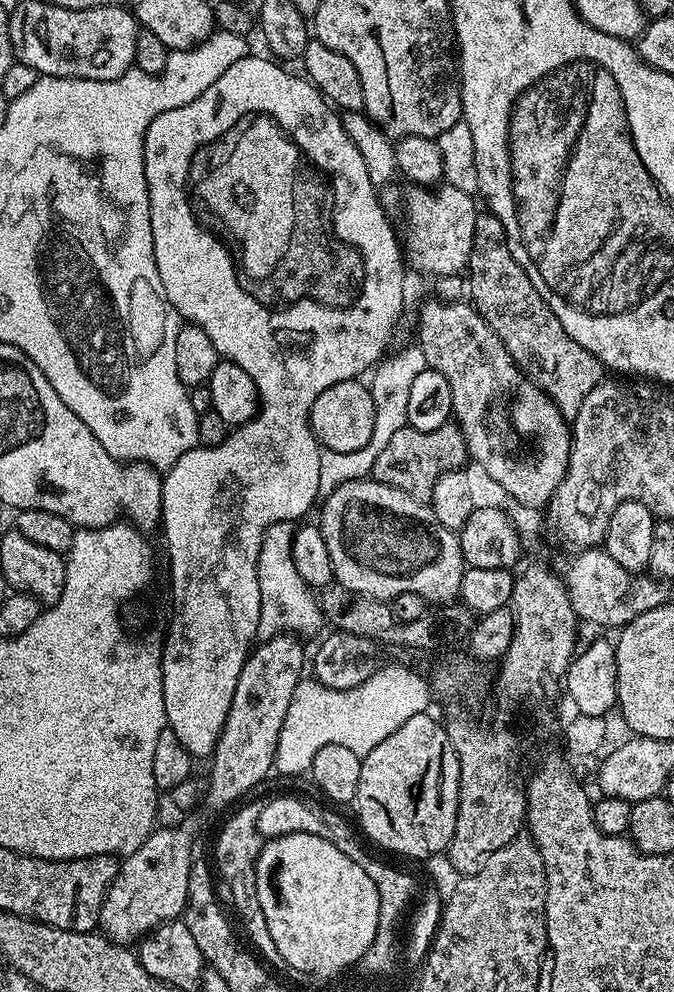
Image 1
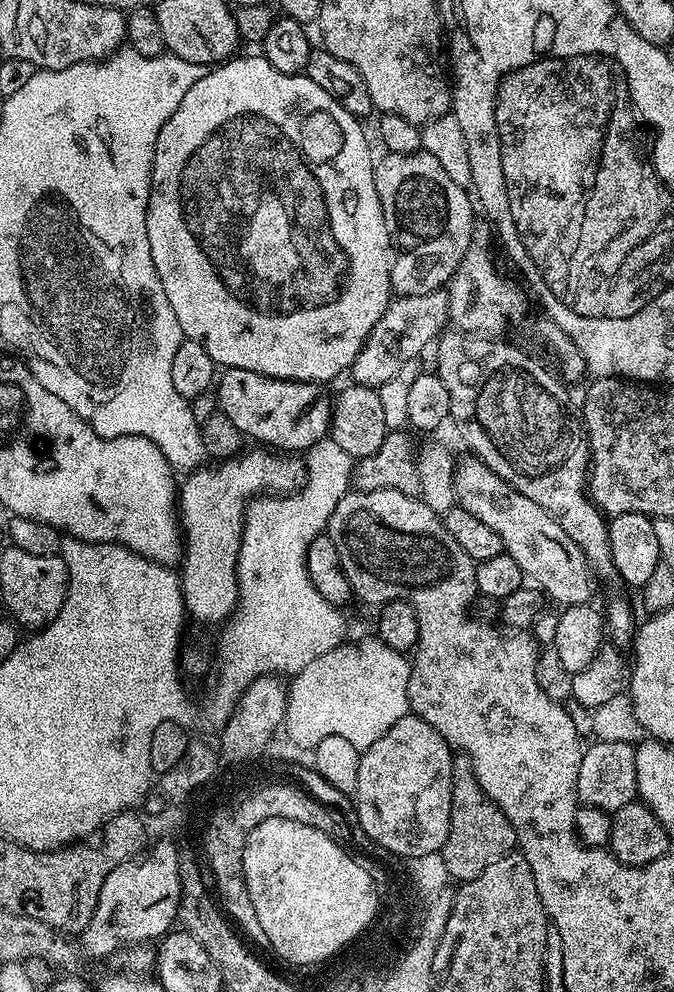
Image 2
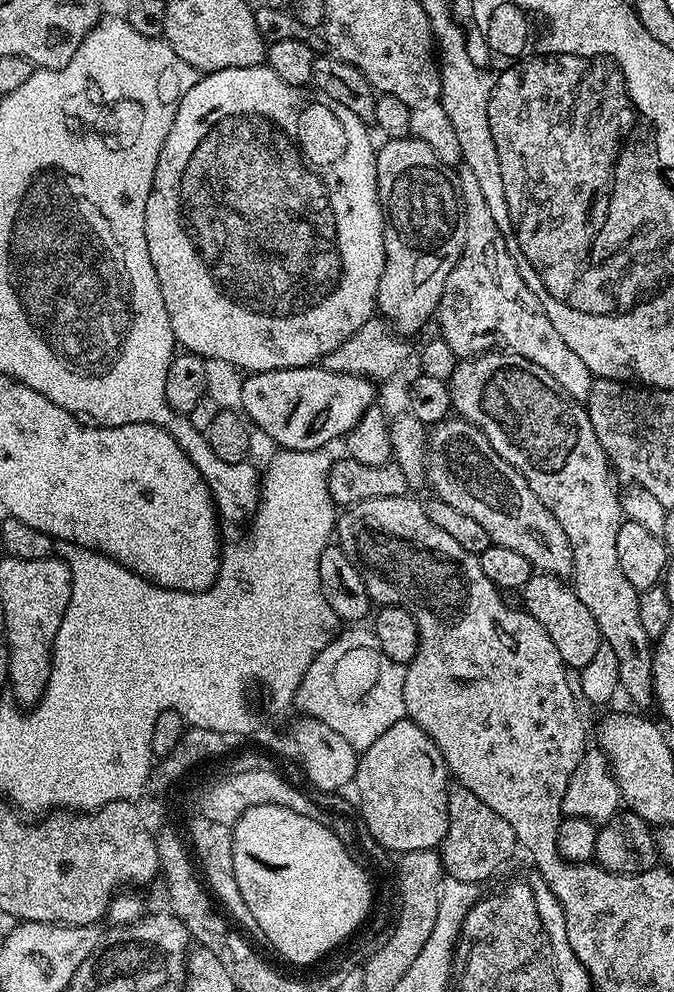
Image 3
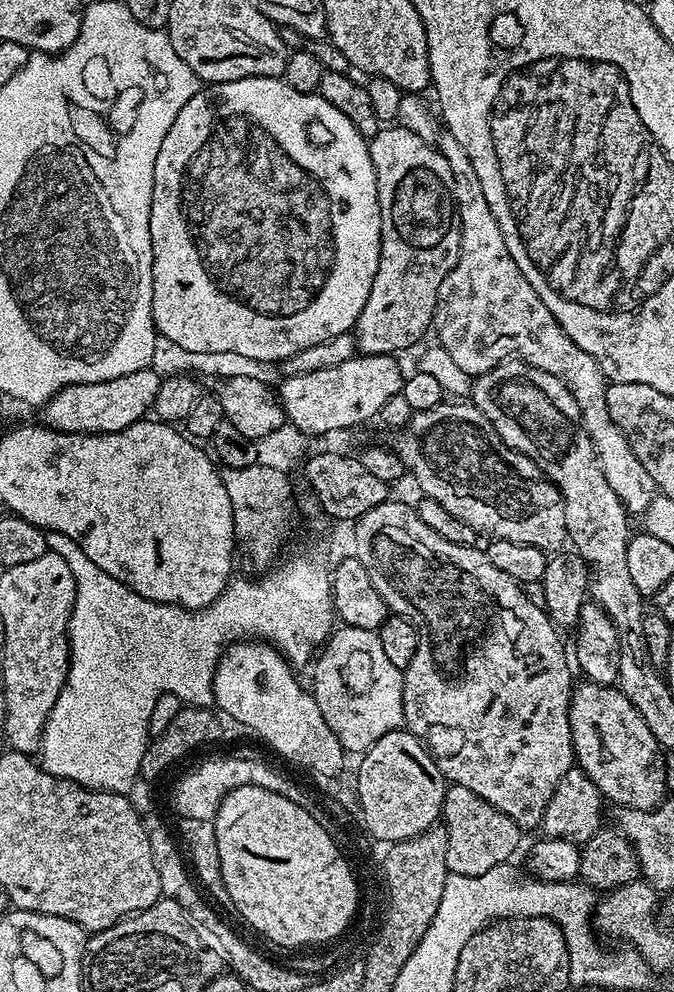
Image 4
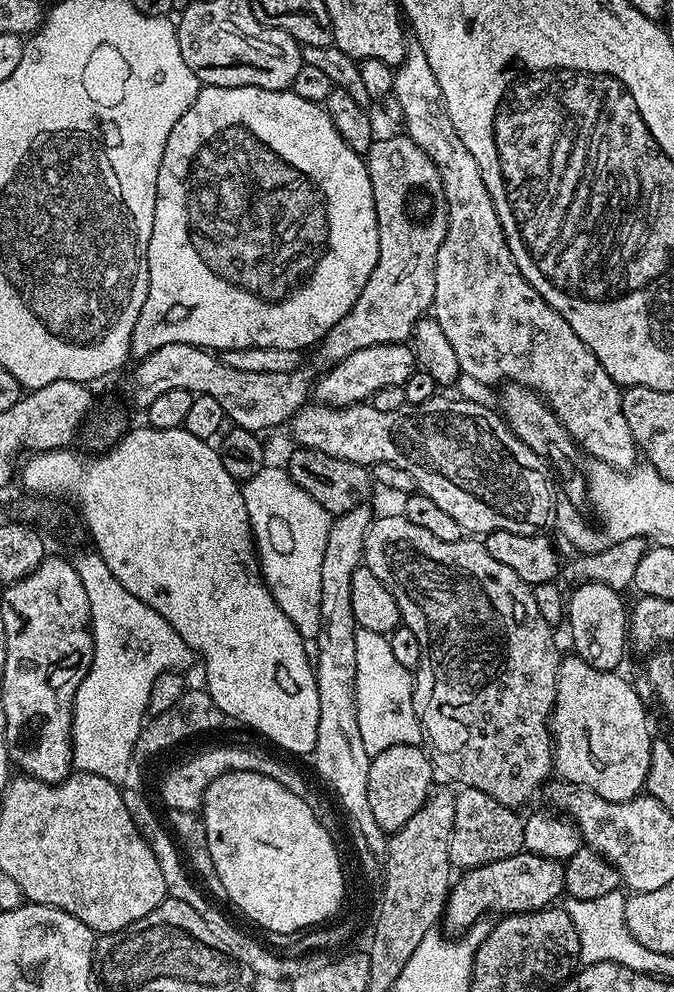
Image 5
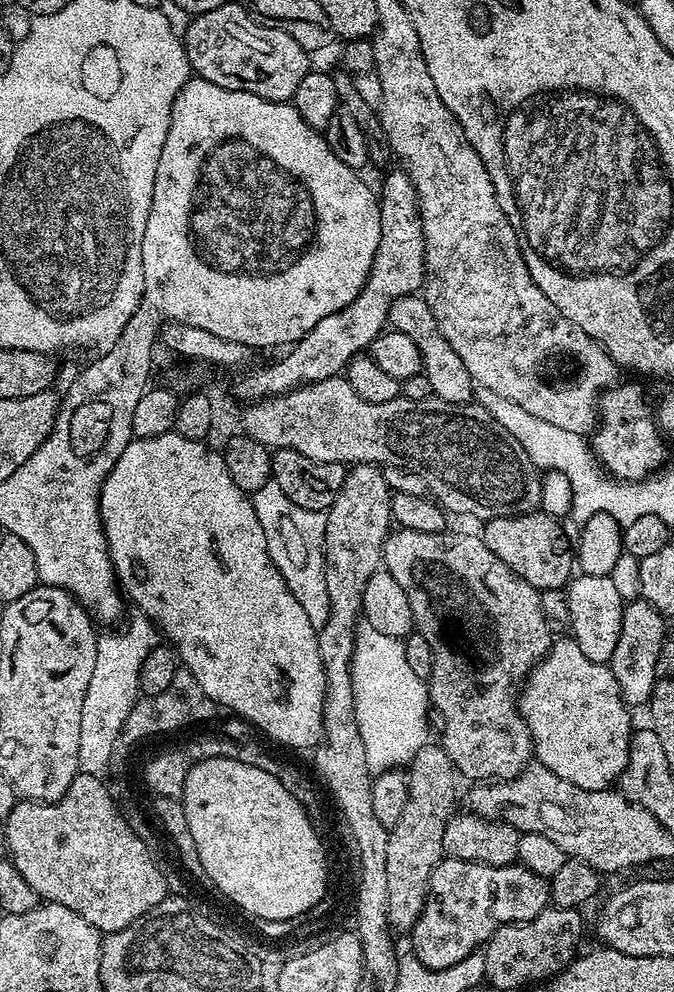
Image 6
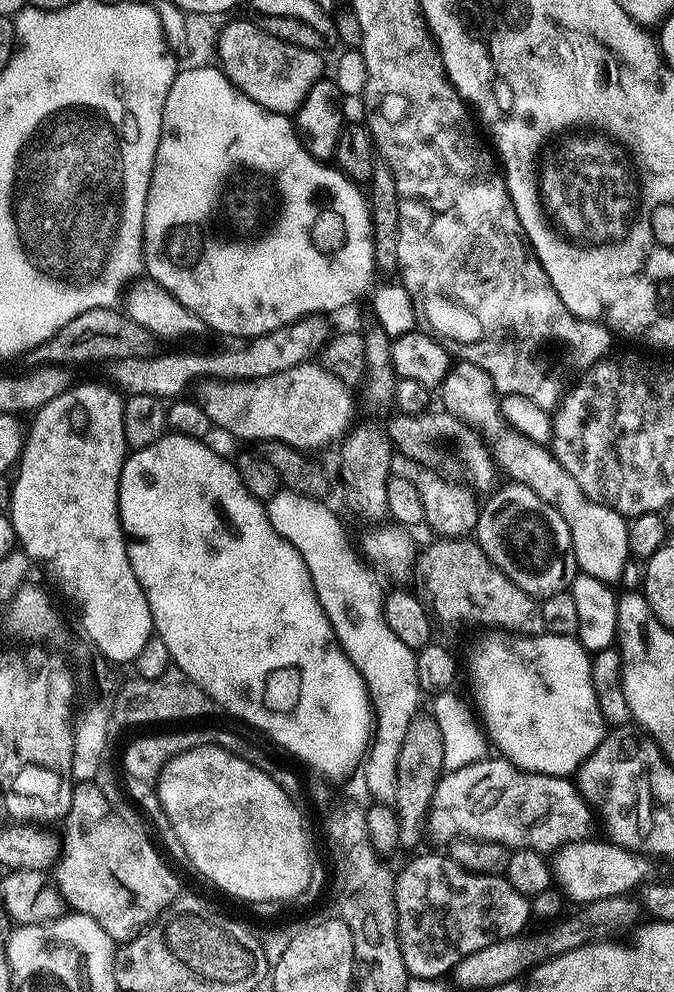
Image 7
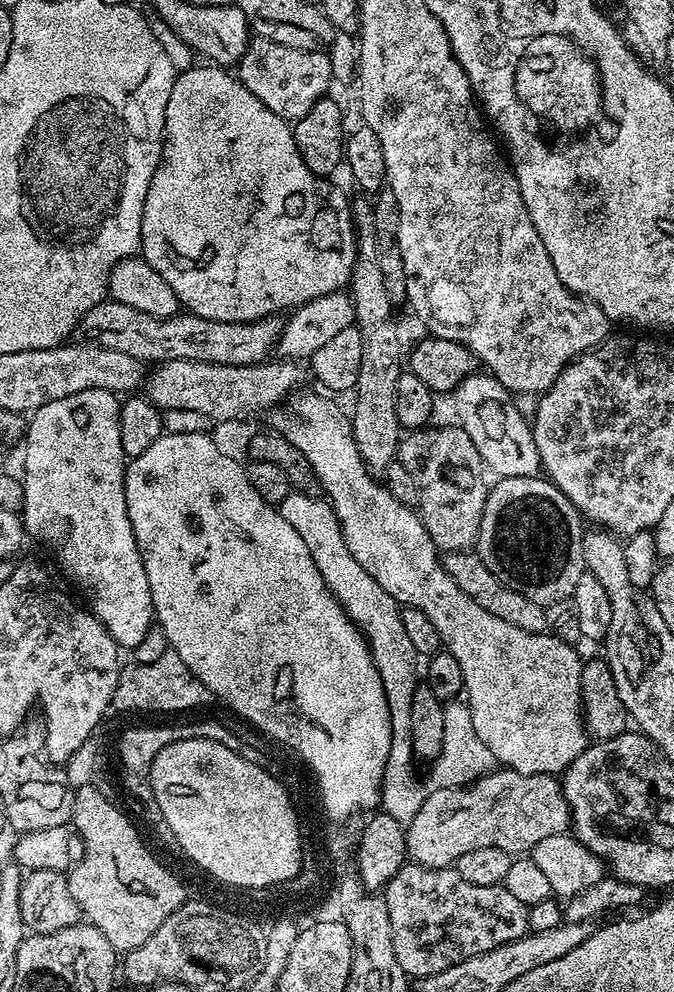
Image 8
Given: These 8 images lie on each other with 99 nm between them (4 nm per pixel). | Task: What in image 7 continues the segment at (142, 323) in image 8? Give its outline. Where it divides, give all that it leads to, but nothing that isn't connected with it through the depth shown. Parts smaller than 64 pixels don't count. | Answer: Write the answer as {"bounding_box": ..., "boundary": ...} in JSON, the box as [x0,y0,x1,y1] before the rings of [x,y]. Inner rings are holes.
{"bounding_box":[22,308,150,366],"boundary":[[[95,308],[78,314],[66,322],[49,340],[30,352],[23,353],[22,360],[32,364],[28,366],[65,366],[64,364],[100,364],[103,360],[115,362],[127,356],[149,355],[150,337],[138,322],[116,308]]]}

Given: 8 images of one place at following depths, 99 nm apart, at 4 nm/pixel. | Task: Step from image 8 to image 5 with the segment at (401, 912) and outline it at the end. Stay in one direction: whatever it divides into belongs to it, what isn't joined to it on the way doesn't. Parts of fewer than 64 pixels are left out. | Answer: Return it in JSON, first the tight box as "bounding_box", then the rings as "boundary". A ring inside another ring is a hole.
{"bounding_box":[442,852,565,934],"boundary":[[[519,852],[510,858],[502,858],[498,862],[490,862],[481,868],[470,868],[461,876],[464,877],[461,880],[459,877],[452,887],[448,889],[448,900],[444,903],[442,928],[448,934],[459,934],[466,931],[470,926],[474,926],[474,922],[485,919],[489,914],[492,914],[488,912],[500,912],[496,914],[536,912],[539,908],[549,907],[549,905],[559,901],[565,895],[563,863],[550,858],[542,858],[533,852]]]}

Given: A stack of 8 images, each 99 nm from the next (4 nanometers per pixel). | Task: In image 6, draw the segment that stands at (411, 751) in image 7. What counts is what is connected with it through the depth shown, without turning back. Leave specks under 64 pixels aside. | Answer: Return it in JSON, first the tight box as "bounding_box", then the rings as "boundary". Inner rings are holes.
{"bounding_box":[386,743,458,934],"boundary":[[[439,743],[424,744],[413,756],[411,753],[406,764],[406,779],[408,781],[406,806],[402,806],[402,818],[398,818],[396,825],[390,829],[386,842],[386,887],[390,901],[388,924],[396,934],[411,933],[414,922],[418,922],[418,918],[422,914],[424,903],[428,897],[428,883],[444,856],[442,834],[446,834],[446,822],[457,807],[455,804],[458,773],[454,762],[450,762],[446,750]]]}

